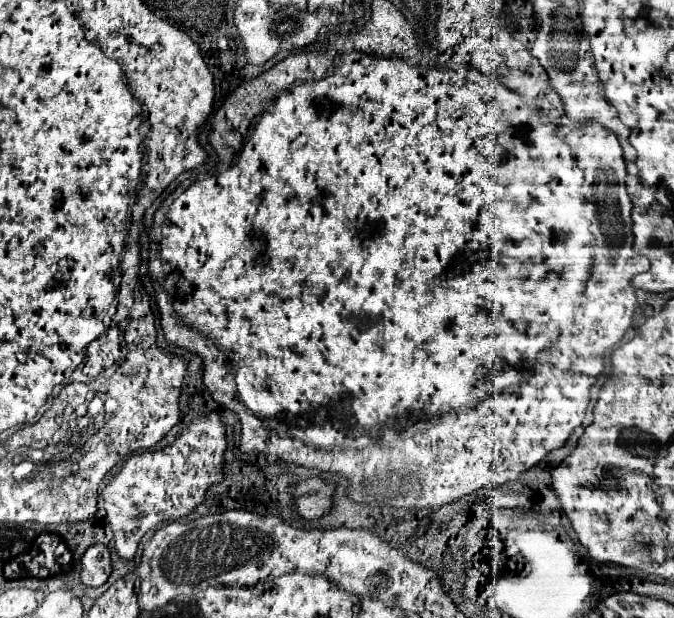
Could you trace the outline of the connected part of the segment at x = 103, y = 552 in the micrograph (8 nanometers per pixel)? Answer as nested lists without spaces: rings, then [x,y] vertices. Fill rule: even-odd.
[[[91,545],[81,561],[81,581],[87,587],[99,587],[107,581],[111,573],[111,559],[109,549],[105,545]]]

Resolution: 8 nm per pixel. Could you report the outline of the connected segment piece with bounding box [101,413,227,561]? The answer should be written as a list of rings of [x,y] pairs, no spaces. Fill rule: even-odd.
[[[211,413],[211,419],[195,419],[173,445],[161,451],[147,451],[129,457],[101,493],[107,521],[113,529],[115,551],[125,561],[135,557],[139,541],[147,531],[157,529],[162,521],[185,517],[203,503],[207,487],[221,481],[225,447],[225,427],[219,421],[219,415]]]

